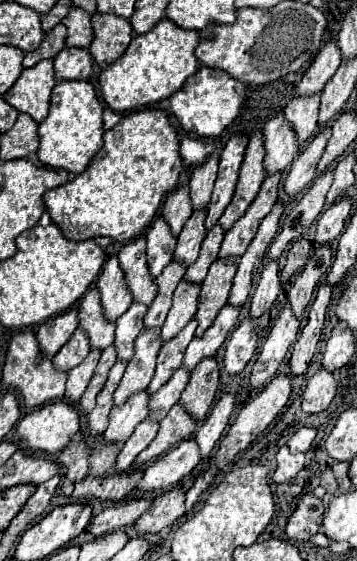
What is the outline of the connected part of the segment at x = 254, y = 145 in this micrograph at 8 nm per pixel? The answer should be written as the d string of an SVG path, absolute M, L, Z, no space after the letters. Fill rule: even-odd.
M256 131L250 137L248 149L246 149L246 157L240 169L240 179L238 179L238 187L236 193L232 197L232 203L226 207L224 215L220 217L220 225L224 225L224 229L228 231L234 221L238 221L246 209L250 207L250 203L254 201L262 181L266 179L266 171L264 171L264 137L262 131Z

